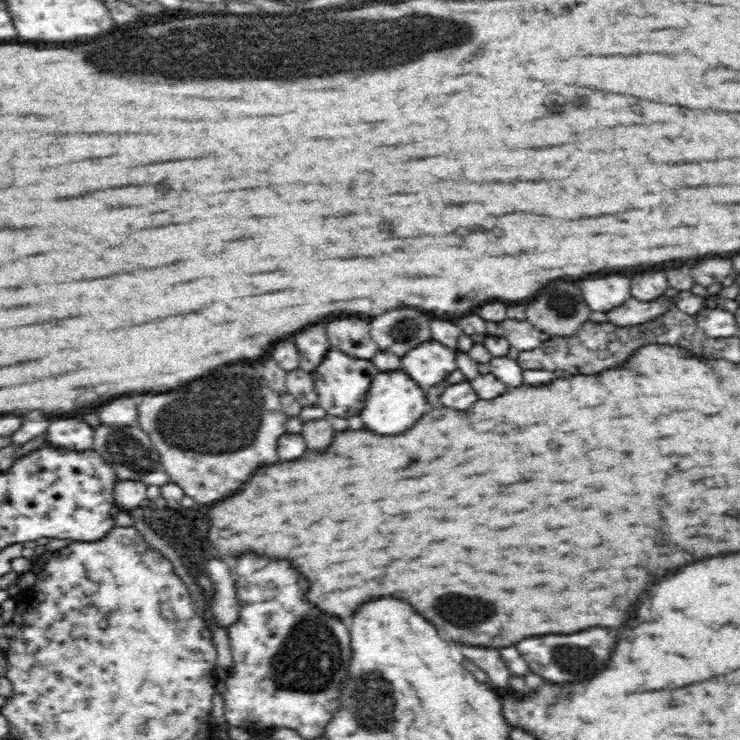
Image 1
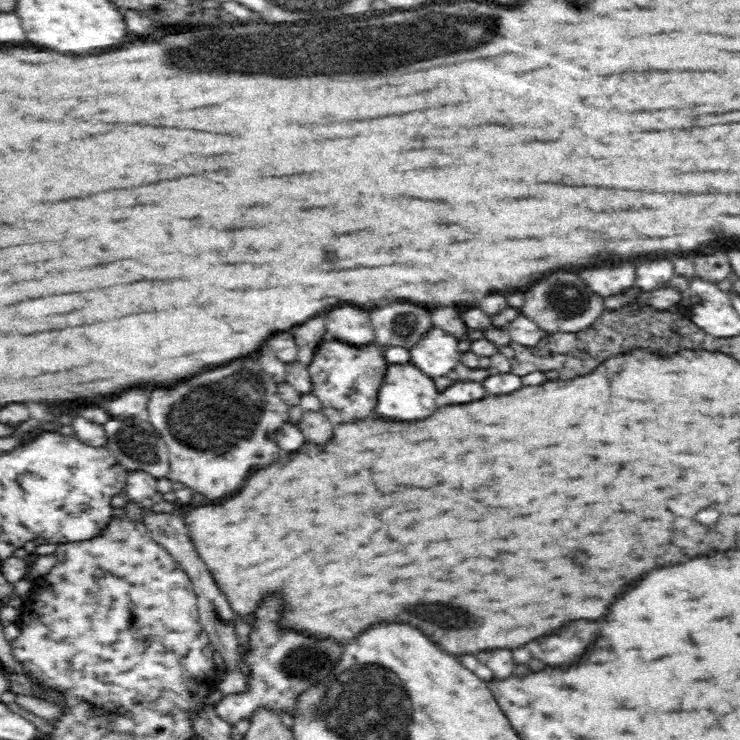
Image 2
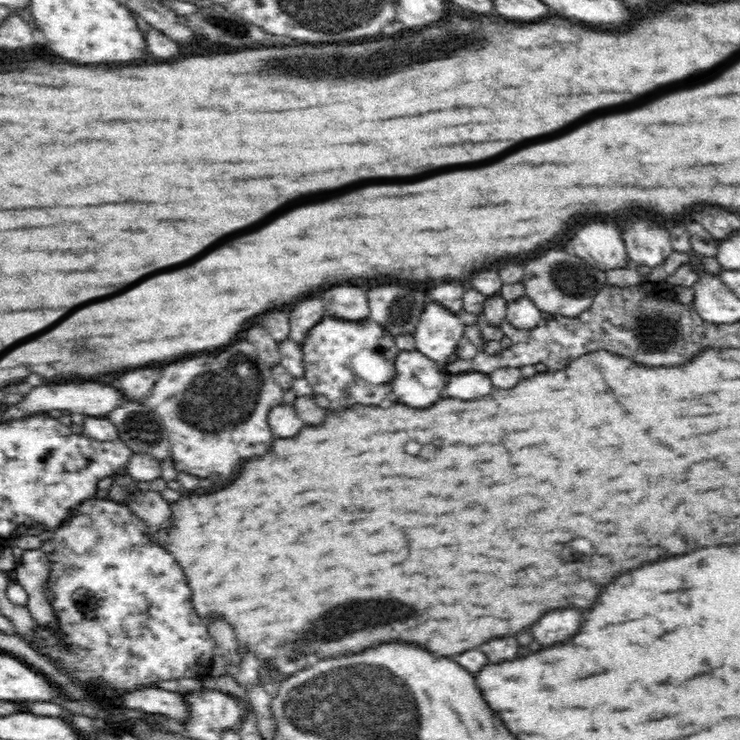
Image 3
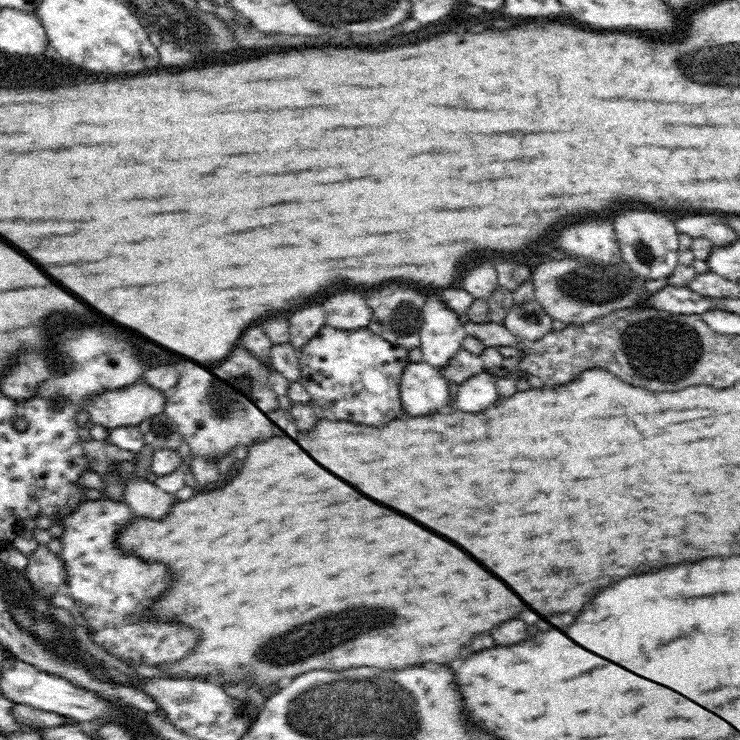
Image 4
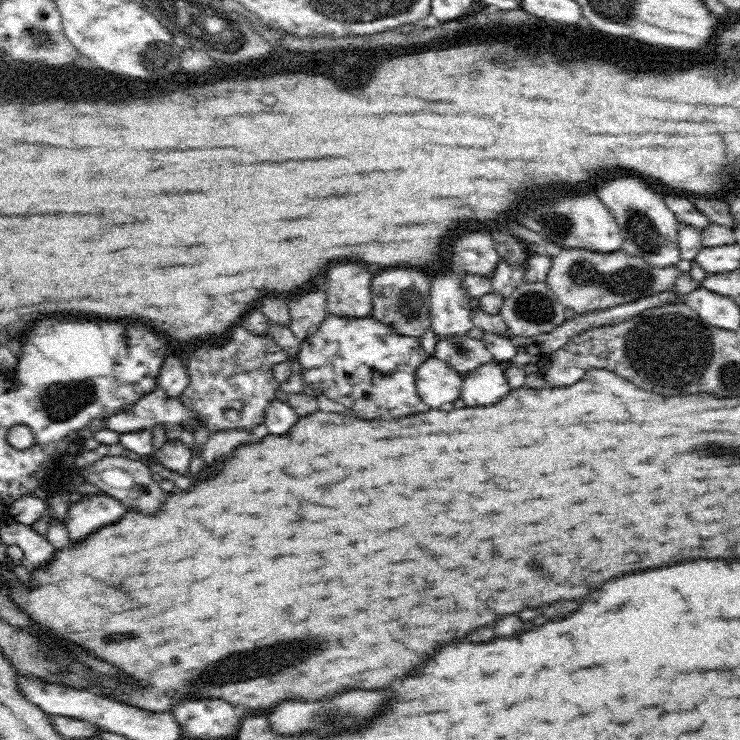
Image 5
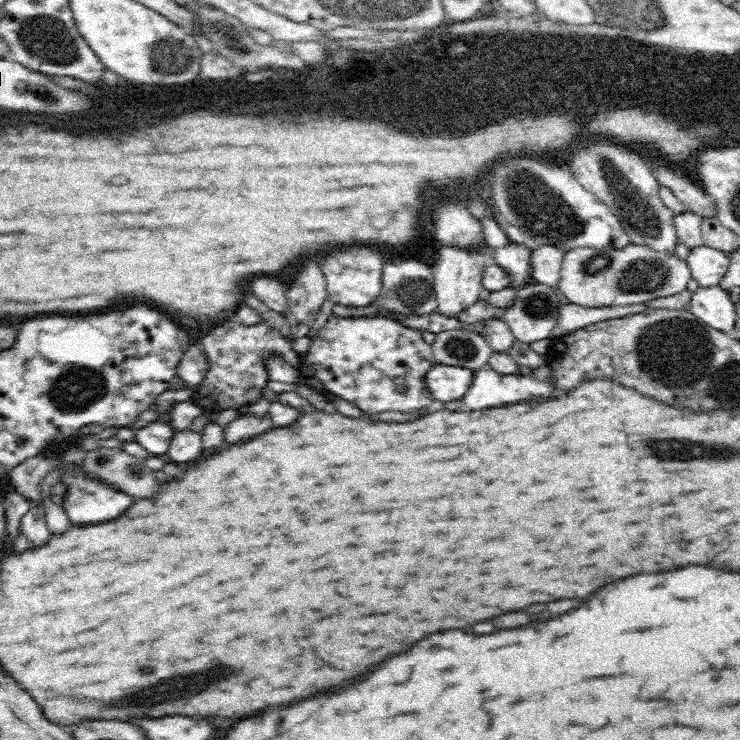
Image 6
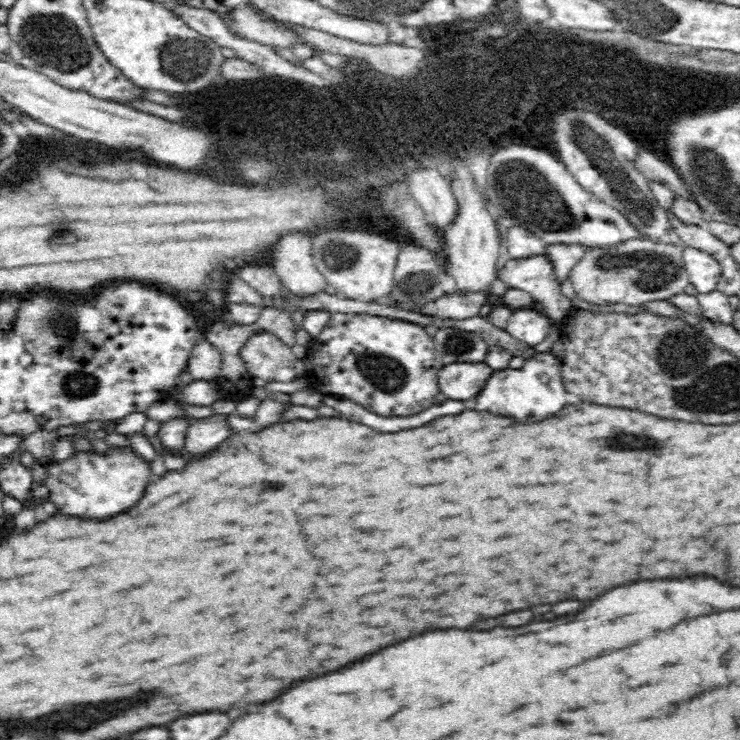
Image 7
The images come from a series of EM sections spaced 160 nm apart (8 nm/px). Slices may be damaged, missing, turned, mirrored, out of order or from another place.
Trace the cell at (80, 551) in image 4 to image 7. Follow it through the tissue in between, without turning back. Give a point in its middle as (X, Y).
(91, 486)

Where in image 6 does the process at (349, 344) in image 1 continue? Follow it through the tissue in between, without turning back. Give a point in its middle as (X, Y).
(353, 278)

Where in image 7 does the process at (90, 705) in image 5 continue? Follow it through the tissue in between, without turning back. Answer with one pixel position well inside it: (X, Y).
(193, 734)

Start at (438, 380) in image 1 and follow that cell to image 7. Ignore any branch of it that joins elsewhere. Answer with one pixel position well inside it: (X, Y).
(471, 244)

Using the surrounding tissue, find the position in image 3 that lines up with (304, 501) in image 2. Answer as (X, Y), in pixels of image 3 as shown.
(302, 495)

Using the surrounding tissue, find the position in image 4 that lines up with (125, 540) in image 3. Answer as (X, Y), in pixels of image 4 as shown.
(131, 545)

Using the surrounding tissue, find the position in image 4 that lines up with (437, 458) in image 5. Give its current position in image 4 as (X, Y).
(431, 467)

